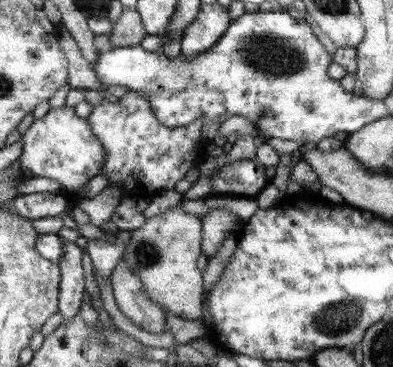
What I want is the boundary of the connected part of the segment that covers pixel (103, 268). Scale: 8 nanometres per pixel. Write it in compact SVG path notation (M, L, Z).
M119 231L116 236L115 242L89 239L87 248L84 249L93 261L93 277L99 277L98 280L113 276L115 266L119 264L121 257L125 254L130 232Z

